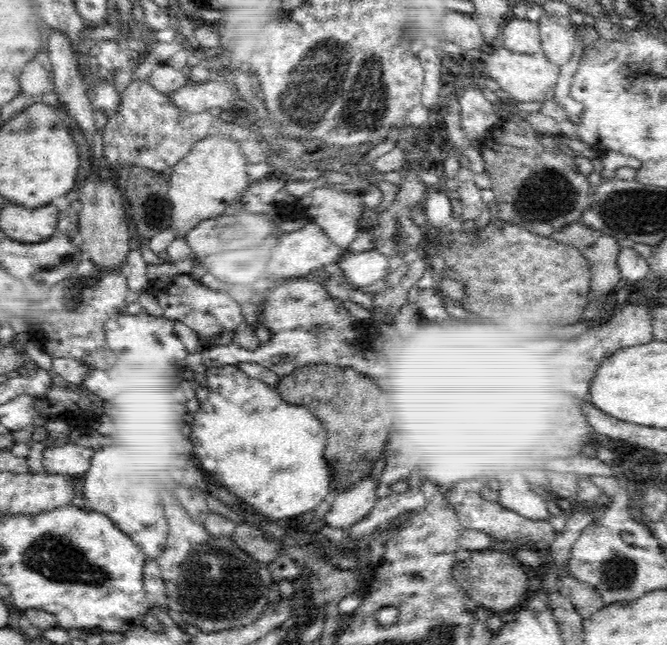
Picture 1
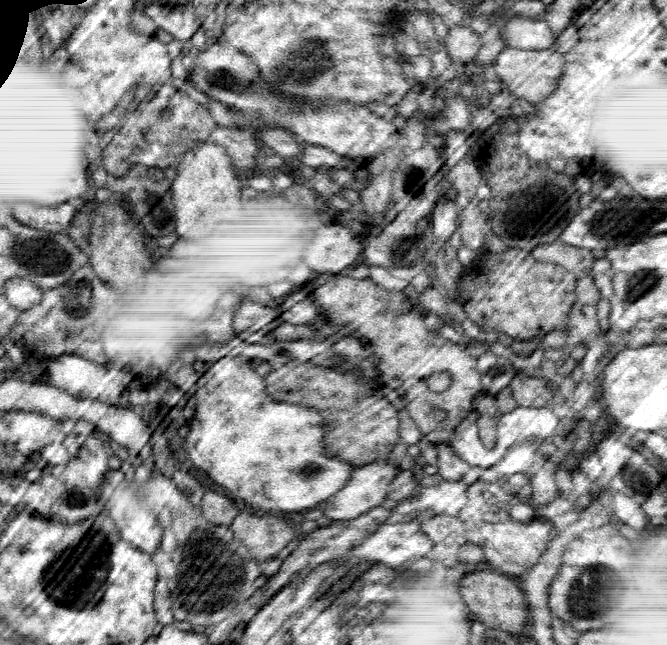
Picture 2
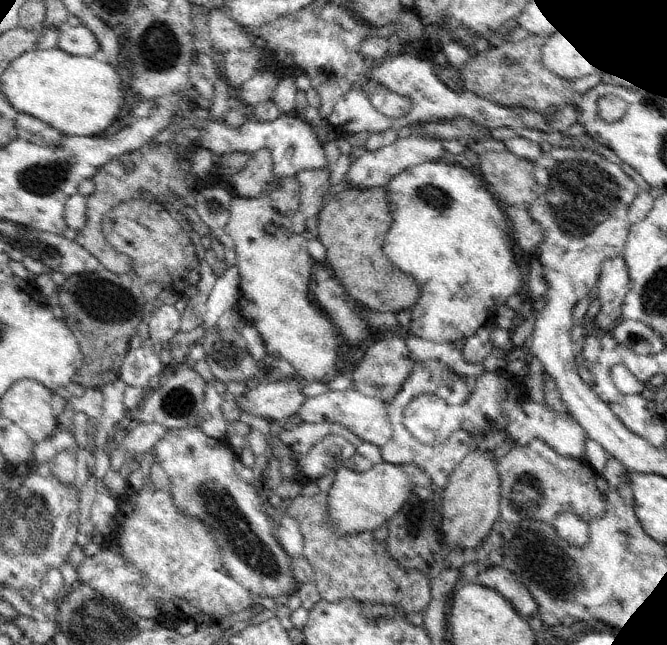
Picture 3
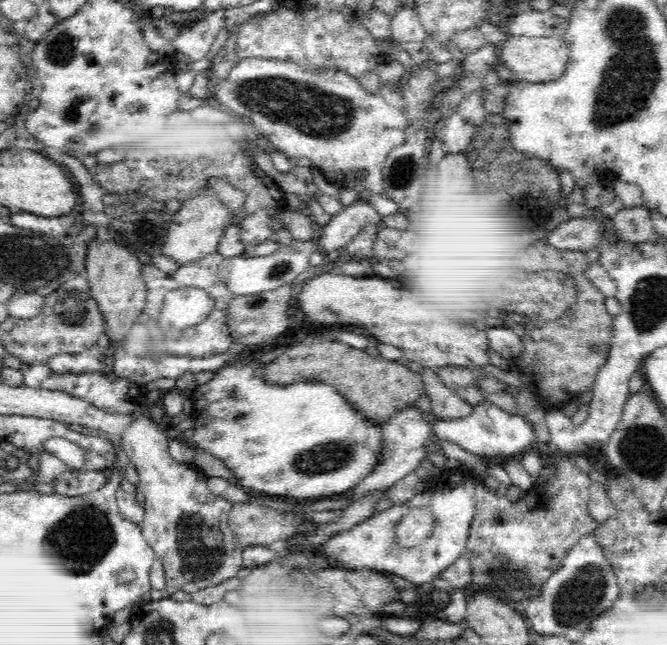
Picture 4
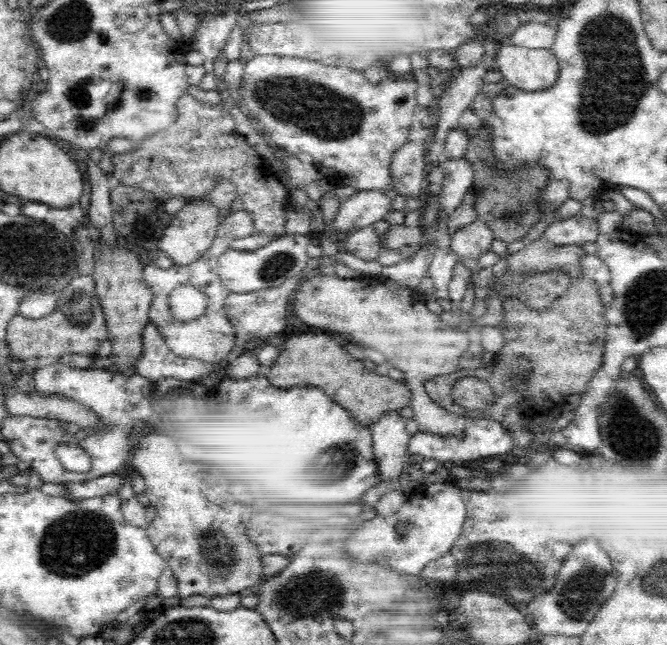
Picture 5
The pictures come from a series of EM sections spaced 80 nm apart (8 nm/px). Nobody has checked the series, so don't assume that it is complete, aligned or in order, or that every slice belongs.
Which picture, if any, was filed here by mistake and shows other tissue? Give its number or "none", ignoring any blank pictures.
none

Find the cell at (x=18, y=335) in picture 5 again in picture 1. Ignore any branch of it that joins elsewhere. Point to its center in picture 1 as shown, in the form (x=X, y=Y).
(x=68, y=326)

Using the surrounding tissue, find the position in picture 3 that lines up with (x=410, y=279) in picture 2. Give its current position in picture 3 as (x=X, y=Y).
(x=238, y=331)

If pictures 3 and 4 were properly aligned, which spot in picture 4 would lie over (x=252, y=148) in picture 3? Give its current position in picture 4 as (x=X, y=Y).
(x=521, y=414)

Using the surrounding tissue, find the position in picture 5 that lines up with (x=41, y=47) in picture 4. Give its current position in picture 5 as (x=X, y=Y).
(x=48, y=23)

